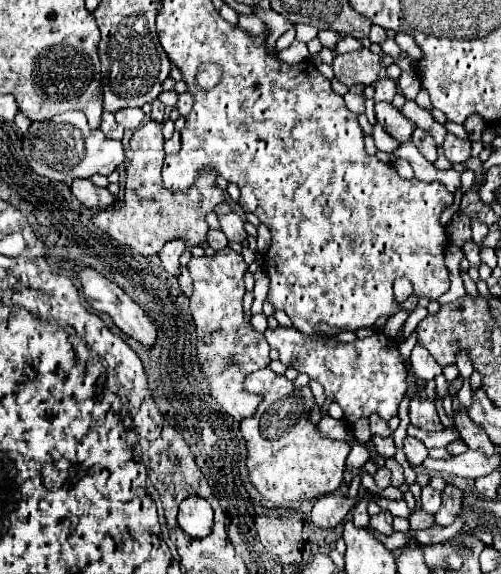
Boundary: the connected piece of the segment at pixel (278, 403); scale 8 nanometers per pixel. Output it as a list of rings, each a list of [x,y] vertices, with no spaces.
[[[260,369],[246,377],[244,389],[262,397],[256,413],[240,423],[248,449],[248,477],[260,495],[270,499],[276,507],[282,507],[290,501],[314,499],[332,493],[344,479],[342,473],[350,445],[320,437],[316,433],[316,425],[308,421],[308,413],[314,405],[310,387],[296,389],[284,375],[270,369]]]

